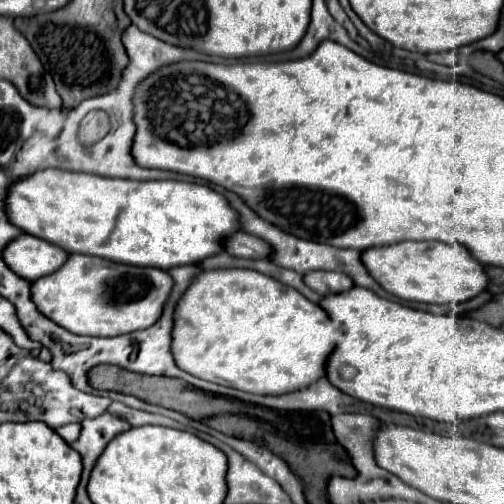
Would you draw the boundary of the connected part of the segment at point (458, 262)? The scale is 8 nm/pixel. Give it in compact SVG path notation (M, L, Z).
M401 242L393 246L379 246L363 252L363 262L369 274L393 296L425 302L425 304L461 304L489 286L483 266L461 244L443 242Z

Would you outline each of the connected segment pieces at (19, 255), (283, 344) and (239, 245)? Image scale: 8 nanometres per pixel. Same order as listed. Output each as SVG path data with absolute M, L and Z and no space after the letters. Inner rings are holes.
M31 234L19 236L5 248L5 262L9 268L31 282L57 272L67 260L69 252Z
M241 268L203 270L177 304L171 352L181 370L201 380L249 394L289 394L289 390L303 390L309 382L325 376L325 362L337 338L339 326L329 320L321 306L275 278Z
M233 234L225 240L225 250L237 258L251 258L251 260L269 260L269 246L261 242L261 238L253 238L253 234Z

